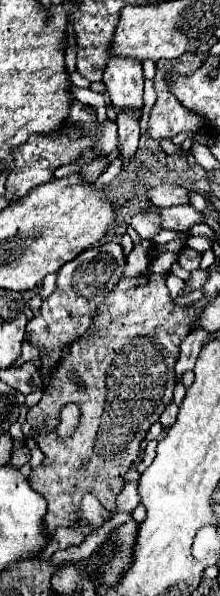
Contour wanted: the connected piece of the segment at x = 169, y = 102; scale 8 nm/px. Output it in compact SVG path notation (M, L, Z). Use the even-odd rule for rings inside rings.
M157 62L157 74L155 74L155 92L157 92L157 102L151 110L149 116L149 134L161 142L163 138L173 138L179 132L191 132L183 130L183 106L181 102L169 92L167 86L167 72L171 72L171 62Z

